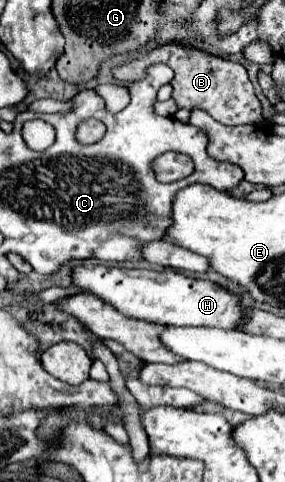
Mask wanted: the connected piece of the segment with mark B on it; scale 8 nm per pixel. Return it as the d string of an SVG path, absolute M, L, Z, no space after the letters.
M170 42L170 44L162 44L134 60L128 60L120 66L116 66L112 70L116 80L122 82L134 82L140 80L144 76L144 68L150 64L168 64L174 70L174 80L172 80L172 88L174 94L172 98L176 100L176 104L180 108L202 108L204 112L208 112L214 120L226 124L226 126L238 126L238 124L252 124L262 120L260 114L260 102L254 96L254 88L252 82L248 80L246 68L240 62L232 62L214 54L208 54L204 50L196 50L192 46L182 48L182 44Z

